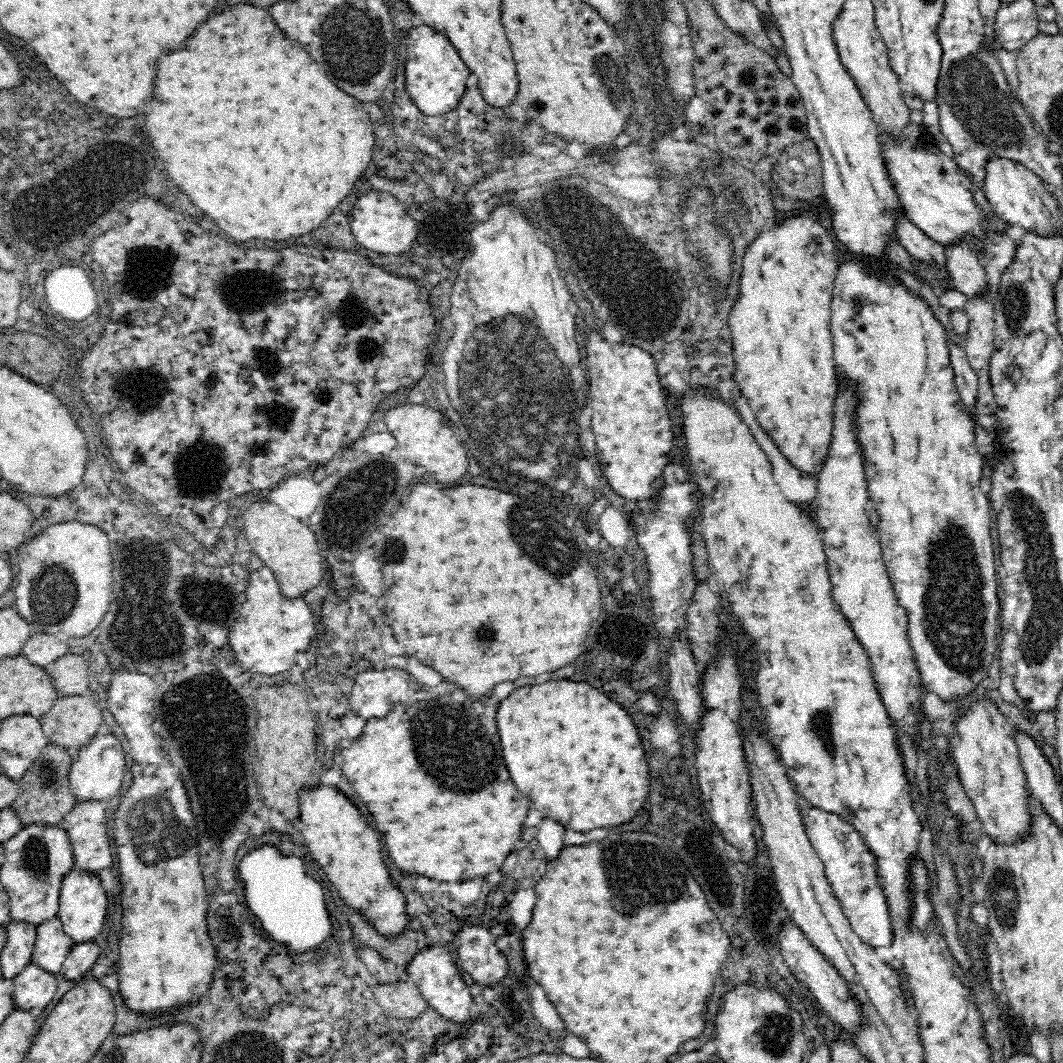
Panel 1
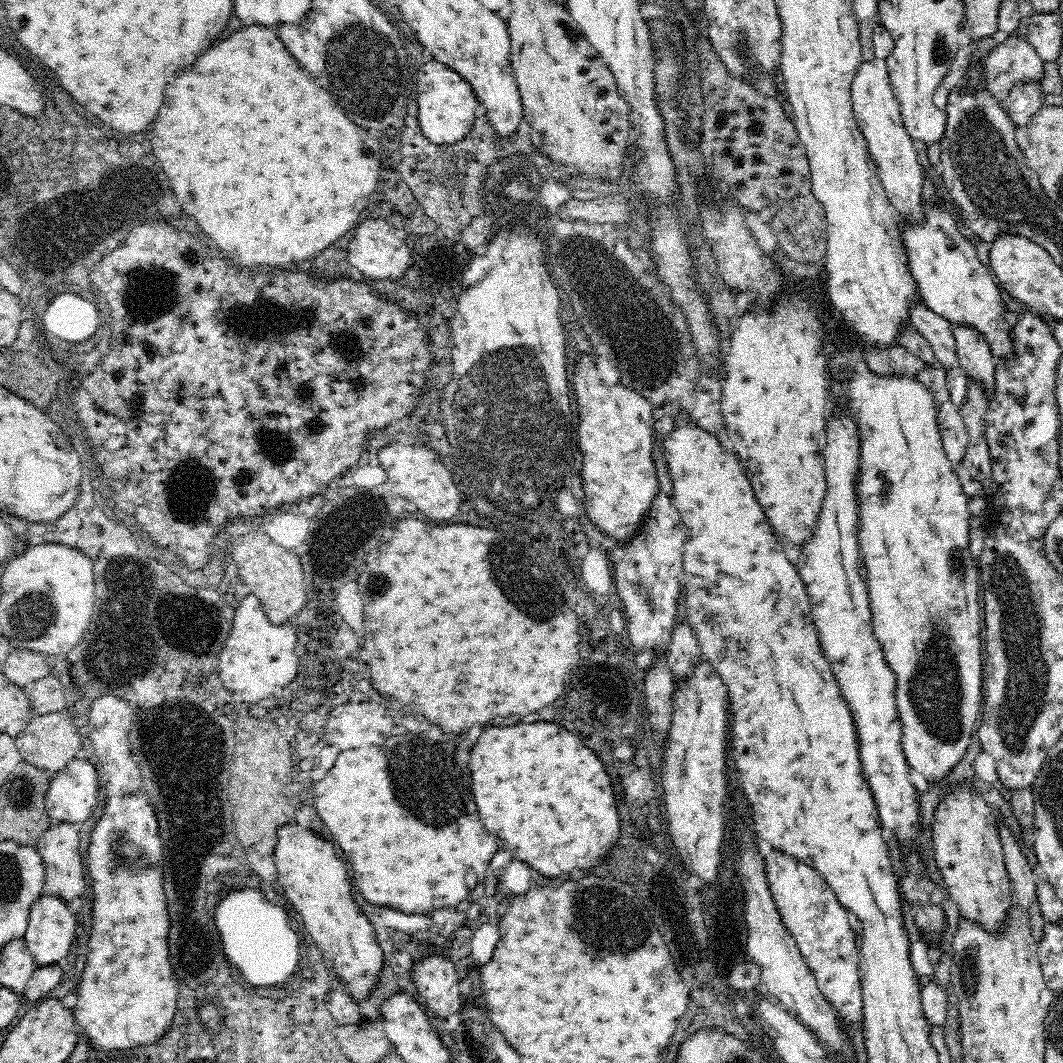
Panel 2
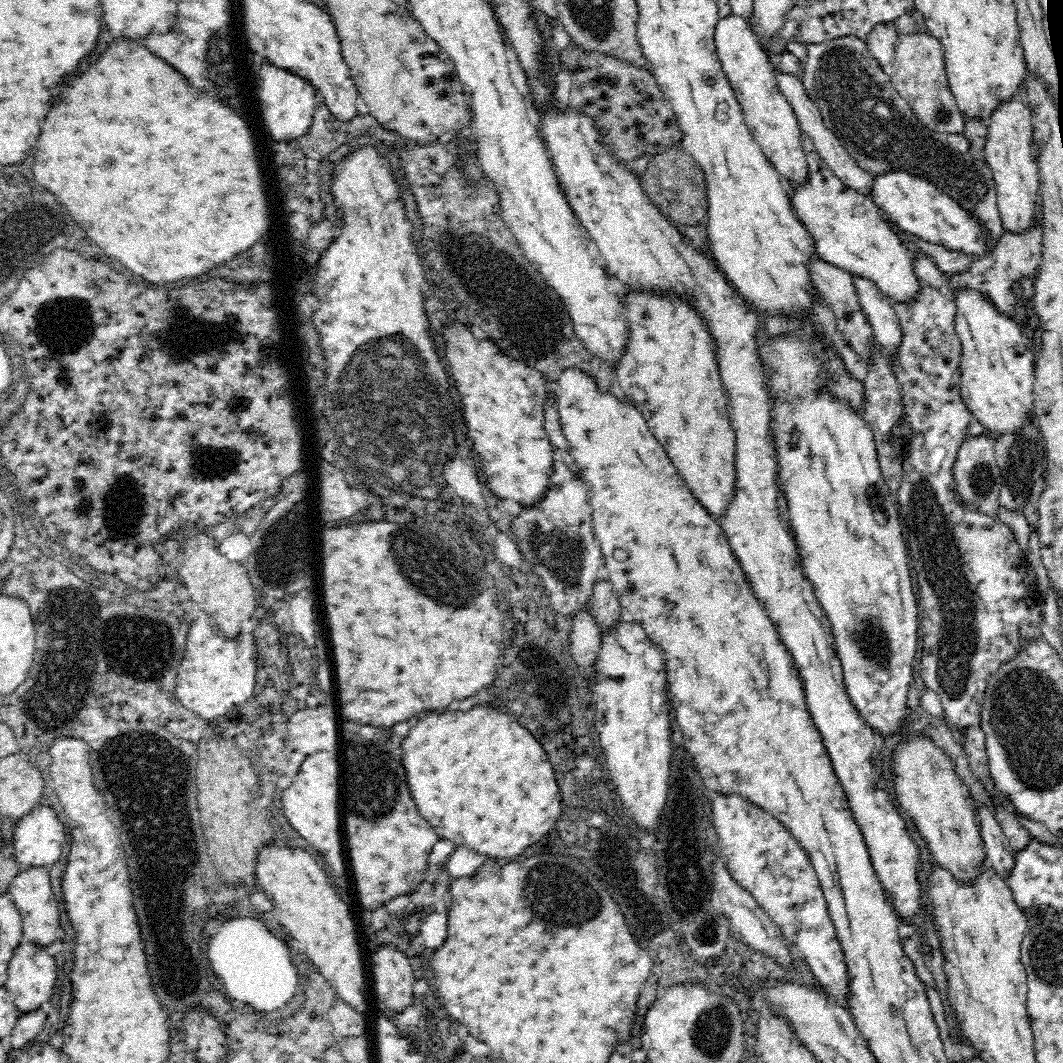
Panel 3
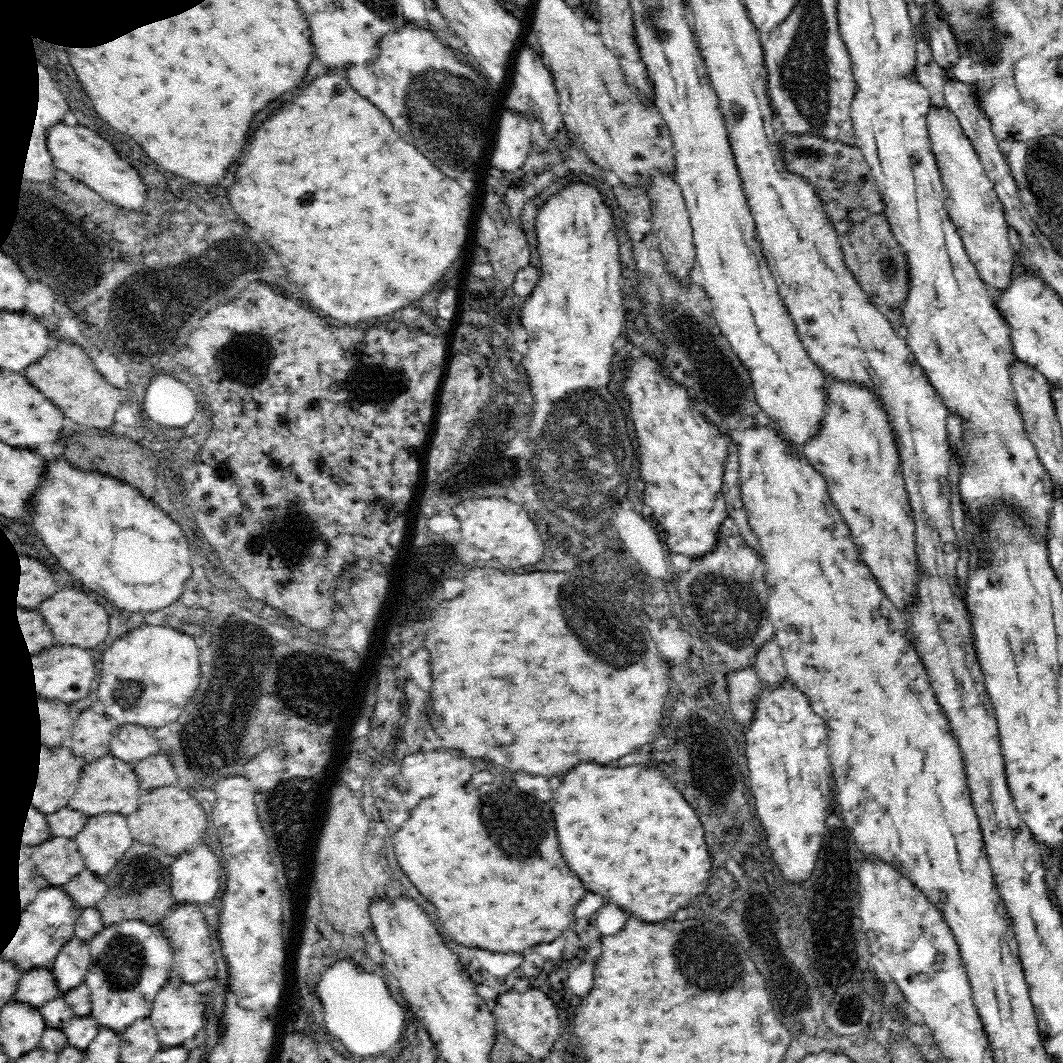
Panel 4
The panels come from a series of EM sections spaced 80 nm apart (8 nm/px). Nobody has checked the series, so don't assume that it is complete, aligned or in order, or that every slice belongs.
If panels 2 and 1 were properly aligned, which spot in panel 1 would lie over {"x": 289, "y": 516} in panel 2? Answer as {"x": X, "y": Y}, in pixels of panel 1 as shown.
{"x": 302, "y": 485}

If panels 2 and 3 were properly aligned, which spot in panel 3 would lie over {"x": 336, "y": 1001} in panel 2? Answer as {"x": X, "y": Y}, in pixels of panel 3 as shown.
{"x": 334, "y": 1006}

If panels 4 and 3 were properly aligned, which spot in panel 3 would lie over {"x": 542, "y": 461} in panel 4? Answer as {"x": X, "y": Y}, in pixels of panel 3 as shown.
{"x": 351, "y": 413}

